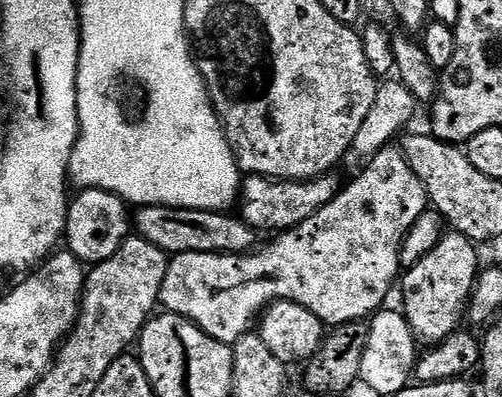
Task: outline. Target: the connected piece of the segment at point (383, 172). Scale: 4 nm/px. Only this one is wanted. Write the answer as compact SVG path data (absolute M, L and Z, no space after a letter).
M386 145L376 152L373 158L366 162L365 168L361 171L361 176L354 183L346 182L338 191L335 198L327 205L323 205L323 209L319 209L319 213L315 213L311 217L307 217L307 221L303 221L297 227L292 227L290 231L280 232L276 236L274 243L258 246L252 253L243 255L216 255L215 253L191 253L185 251L182 255L175 255L170 258L169 268L167 269L167 277L163 277L163 285L161 286L160 306L164 308L168 314L181 315L184 319L190 319L199 329L203 329L213 339L218 339L221 343L233 345L243 336L250 334L249 327L258 322L259 316L264 312L266 307L272 303L298 303L303 305L303 309L307 309L311 313L315 313L315 317L319 317L321 322L326 325L340 325L342 323L355 323L358 321L368 320L377 314L386 306L385 298L389 295L389 290L394 290L395 284L398 282L399 276L402 274L403 266L401 264L401 246L415 221L422 213L427 210L427 196L425 187L419 181L419 177L415 177L415 173L411 169L411 165L405 159L405 152L400 146Z

